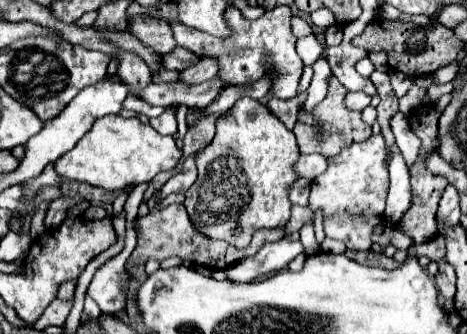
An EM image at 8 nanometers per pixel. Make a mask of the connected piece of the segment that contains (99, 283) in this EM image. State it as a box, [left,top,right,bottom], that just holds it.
[86,223,136,313]

